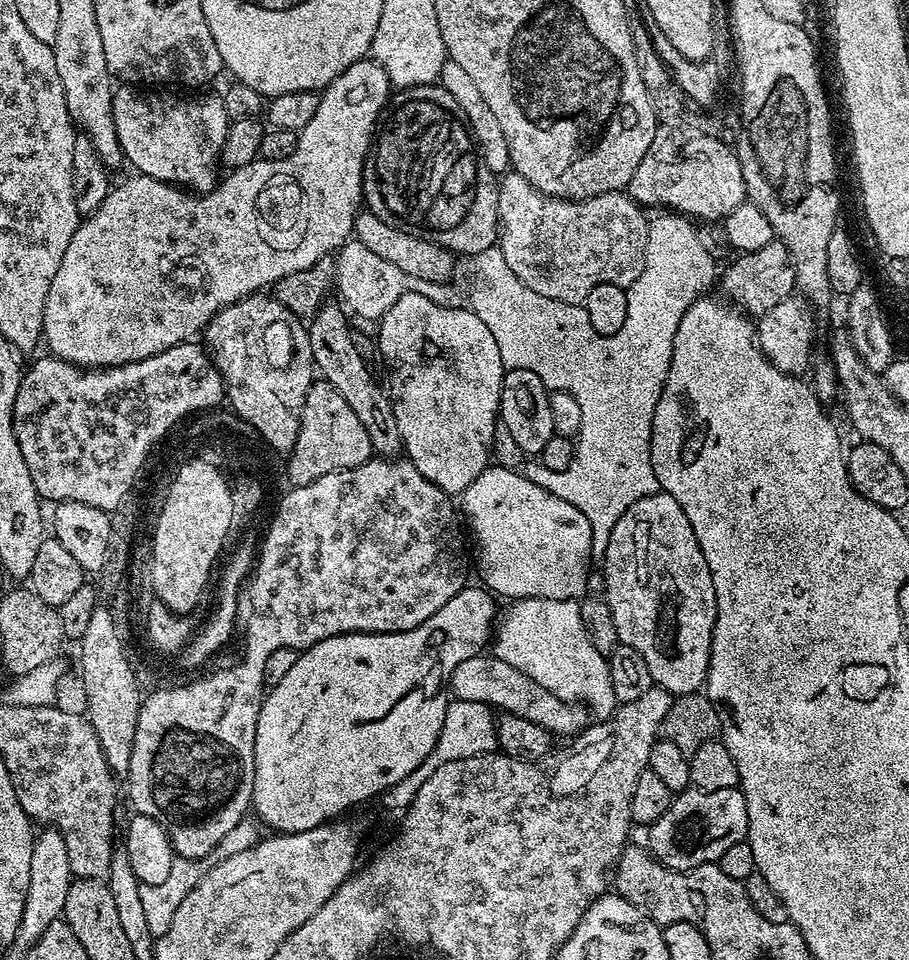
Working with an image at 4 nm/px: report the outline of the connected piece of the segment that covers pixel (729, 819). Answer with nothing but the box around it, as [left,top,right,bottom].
[646,786,748,872]

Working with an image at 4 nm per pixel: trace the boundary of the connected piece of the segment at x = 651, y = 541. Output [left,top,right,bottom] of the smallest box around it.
[602,491,717,696]

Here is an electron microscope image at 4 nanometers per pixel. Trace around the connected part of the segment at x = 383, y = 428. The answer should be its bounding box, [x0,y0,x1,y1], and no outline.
[306,303,404,458]

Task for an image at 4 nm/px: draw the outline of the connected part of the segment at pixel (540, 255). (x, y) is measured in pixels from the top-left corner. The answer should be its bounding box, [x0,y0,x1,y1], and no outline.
[498,170,649,304]

